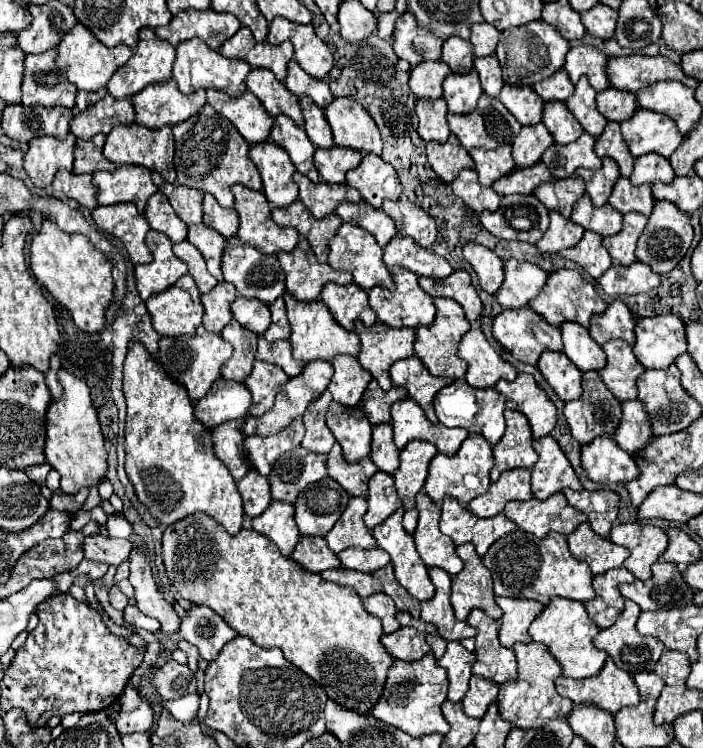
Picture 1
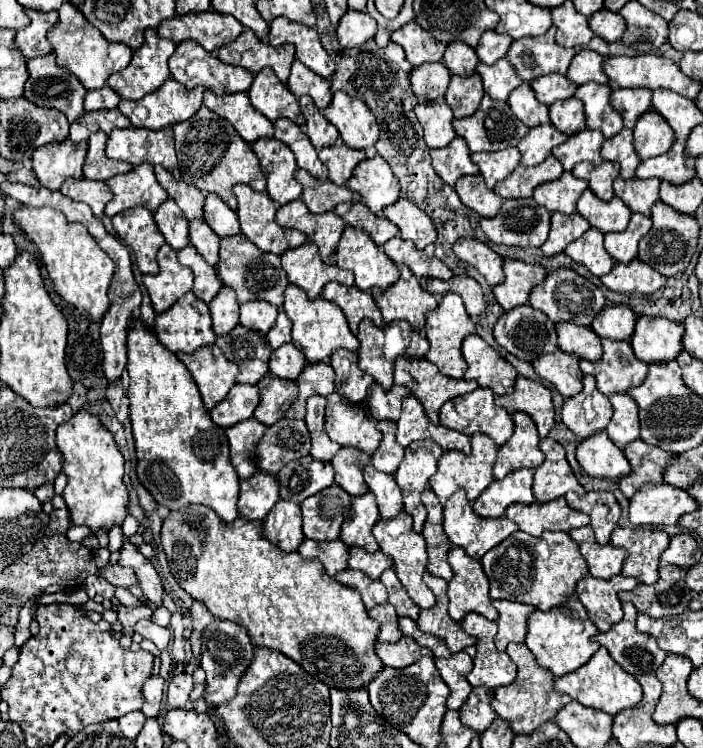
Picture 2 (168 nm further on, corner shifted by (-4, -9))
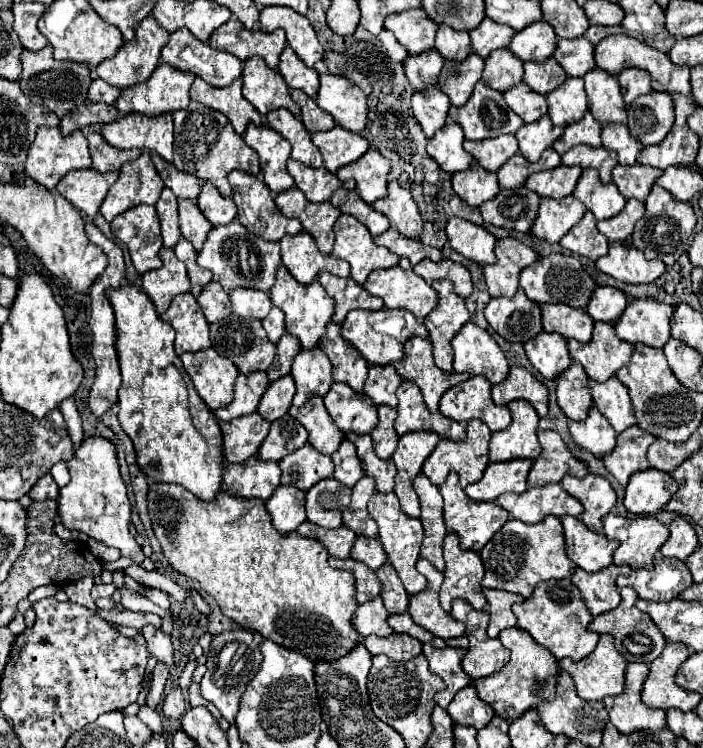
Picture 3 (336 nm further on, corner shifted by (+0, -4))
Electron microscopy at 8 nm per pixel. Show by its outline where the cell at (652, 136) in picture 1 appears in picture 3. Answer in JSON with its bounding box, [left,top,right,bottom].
[628,91,674,145]

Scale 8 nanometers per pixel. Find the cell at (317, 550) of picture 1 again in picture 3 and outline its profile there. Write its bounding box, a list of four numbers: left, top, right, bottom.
[296,521,356,559]

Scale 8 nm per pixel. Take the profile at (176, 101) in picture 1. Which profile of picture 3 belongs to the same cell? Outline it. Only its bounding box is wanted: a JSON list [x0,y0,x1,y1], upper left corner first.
[116,63,196,117]

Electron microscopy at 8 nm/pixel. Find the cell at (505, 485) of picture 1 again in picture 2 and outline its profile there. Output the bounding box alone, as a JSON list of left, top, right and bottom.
[472,468,534,518]

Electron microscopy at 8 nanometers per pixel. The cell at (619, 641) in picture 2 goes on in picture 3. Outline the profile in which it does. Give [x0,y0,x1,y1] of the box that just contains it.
[590,587,666,663]

